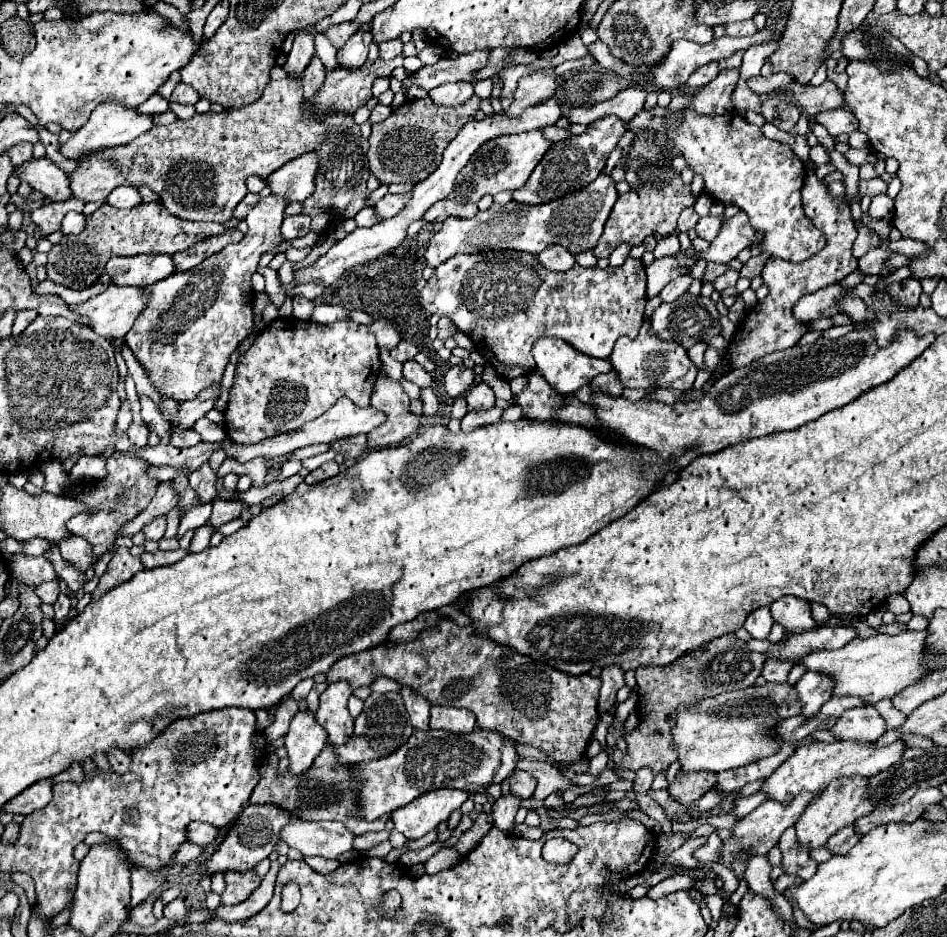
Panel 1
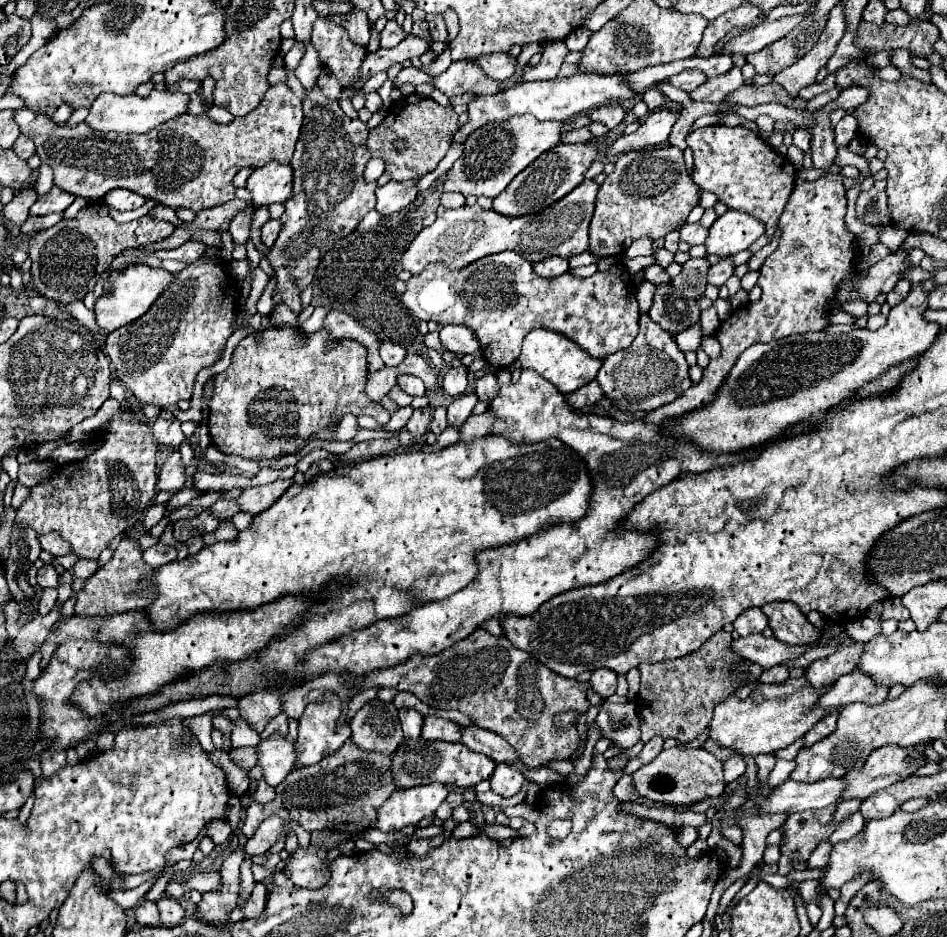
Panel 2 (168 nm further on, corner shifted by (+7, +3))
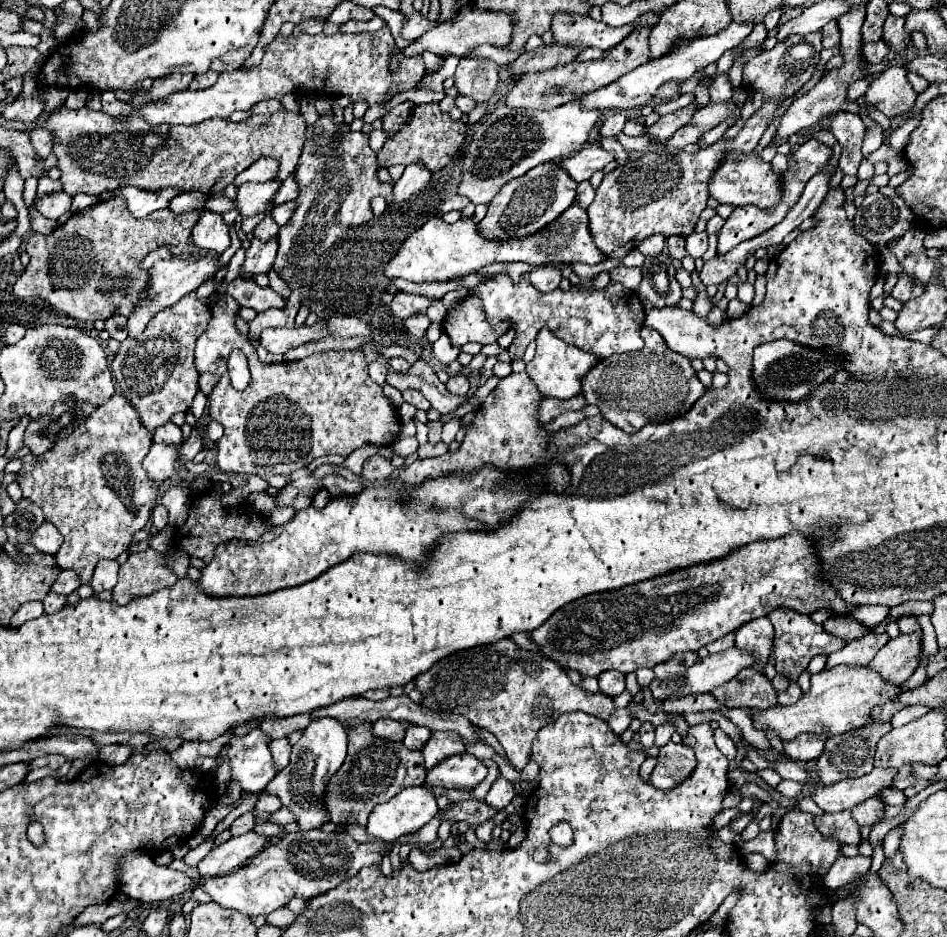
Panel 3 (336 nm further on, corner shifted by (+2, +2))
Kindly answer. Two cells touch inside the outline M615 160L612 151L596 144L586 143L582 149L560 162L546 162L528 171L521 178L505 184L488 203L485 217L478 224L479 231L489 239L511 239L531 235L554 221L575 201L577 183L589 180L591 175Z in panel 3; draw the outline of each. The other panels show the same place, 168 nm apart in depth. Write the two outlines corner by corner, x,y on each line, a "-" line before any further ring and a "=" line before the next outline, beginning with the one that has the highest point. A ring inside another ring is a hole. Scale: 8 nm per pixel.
586,143
582,149
571,154
569,158
560,160
561,167
564,167
570,178
575,182
589,180
591,175
615,160
612,151
606,151
596,144
=
560,162
542,163
503,186
488,203
487,215
478,224
479,231
489,239
520,238
540,231
574,203
577,183

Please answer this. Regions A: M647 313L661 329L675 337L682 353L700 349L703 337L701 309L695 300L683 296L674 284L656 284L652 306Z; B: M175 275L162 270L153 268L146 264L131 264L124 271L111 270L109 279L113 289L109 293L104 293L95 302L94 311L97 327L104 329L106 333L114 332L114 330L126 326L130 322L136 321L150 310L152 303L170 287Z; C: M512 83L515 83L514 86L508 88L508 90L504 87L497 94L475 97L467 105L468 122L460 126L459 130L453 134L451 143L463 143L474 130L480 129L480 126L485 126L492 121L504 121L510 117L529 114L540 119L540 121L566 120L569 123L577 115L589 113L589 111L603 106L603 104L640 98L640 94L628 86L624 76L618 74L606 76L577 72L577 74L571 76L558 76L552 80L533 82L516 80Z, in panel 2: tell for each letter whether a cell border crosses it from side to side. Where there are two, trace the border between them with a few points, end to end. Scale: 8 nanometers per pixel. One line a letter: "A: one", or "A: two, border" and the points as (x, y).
A: two, border (699, 321), (696, 320), (682, 329), (675, 337)
B: one
C: one

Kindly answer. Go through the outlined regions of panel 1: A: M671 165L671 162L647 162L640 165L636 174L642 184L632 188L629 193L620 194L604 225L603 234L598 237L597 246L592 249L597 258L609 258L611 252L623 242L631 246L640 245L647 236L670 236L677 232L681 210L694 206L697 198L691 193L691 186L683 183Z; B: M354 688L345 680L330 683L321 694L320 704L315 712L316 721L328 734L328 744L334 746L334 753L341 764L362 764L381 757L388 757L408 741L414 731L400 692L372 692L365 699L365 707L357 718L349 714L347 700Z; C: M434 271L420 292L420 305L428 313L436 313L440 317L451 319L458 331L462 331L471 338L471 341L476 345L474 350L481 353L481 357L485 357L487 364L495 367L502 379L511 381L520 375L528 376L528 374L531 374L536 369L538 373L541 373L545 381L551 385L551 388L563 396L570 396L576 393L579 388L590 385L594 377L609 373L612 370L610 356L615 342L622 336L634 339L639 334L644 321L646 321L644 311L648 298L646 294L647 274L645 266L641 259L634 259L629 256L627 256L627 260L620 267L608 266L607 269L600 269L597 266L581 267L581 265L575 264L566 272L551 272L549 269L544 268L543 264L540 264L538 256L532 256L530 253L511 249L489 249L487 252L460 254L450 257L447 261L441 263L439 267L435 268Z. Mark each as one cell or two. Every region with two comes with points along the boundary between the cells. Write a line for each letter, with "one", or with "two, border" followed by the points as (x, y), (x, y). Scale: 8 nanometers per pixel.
A: one
B: two, border (355, 719), (348, 741), (334, 746)
C: two, border (609, 358), (599, 358), (581, 352), (560, 337), (540, 336), (531, 345), (535, 368)

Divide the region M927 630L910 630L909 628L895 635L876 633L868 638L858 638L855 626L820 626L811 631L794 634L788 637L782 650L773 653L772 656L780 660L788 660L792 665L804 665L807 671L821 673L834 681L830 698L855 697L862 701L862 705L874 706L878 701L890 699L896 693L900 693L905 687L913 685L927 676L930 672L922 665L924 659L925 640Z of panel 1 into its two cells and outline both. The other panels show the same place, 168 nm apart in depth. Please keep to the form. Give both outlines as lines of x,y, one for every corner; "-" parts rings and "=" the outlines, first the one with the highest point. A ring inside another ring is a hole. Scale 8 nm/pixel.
820,626
811,631
788,637
782,650
772,656
780,660
798,660
807,653
825,649
839,649
858,638
855,626
=
909,628
895,635
876,633
868,638
855,638
850,643
839,649
825,649
812,651
806,656
801,656
798,660
792,660
792,665
804,665
807,671
821,673
834,681
830,698
855,697
862,701
862,705
874,706
878,701
890,699
896,693
900,693
905,687
913,685
927,676
930,672
926,666
922,665
924,659
925,640
927,630
910,630

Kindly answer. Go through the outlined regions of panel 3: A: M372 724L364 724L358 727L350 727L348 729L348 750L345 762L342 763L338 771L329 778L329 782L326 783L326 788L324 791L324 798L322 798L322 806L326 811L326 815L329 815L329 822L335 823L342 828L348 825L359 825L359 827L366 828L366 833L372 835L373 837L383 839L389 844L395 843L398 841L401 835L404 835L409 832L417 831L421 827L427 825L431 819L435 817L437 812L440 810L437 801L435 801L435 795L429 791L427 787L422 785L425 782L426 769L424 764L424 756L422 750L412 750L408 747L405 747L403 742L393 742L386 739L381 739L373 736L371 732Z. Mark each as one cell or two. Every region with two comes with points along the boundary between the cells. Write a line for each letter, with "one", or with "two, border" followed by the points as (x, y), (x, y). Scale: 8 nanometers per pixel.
A: two, border (421, 786), (407, 786), (389, 800), (378, 804), (368, 815), (366, 827)

